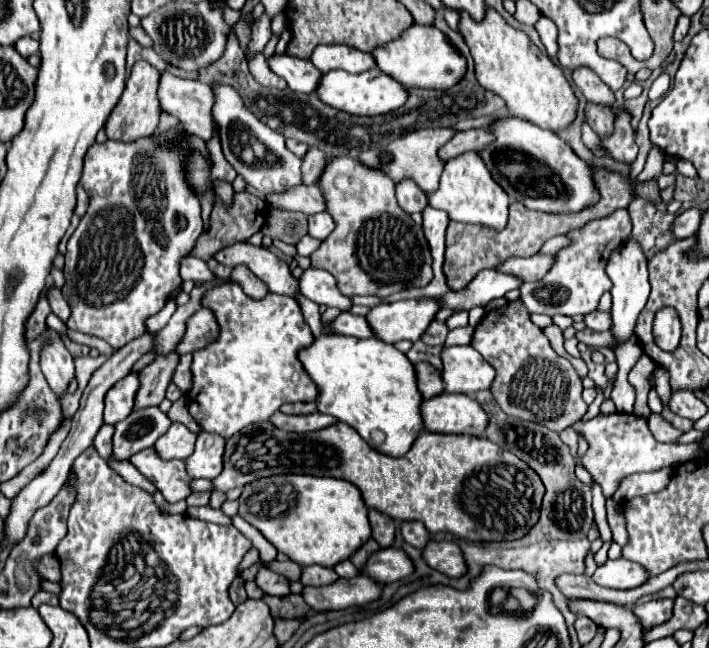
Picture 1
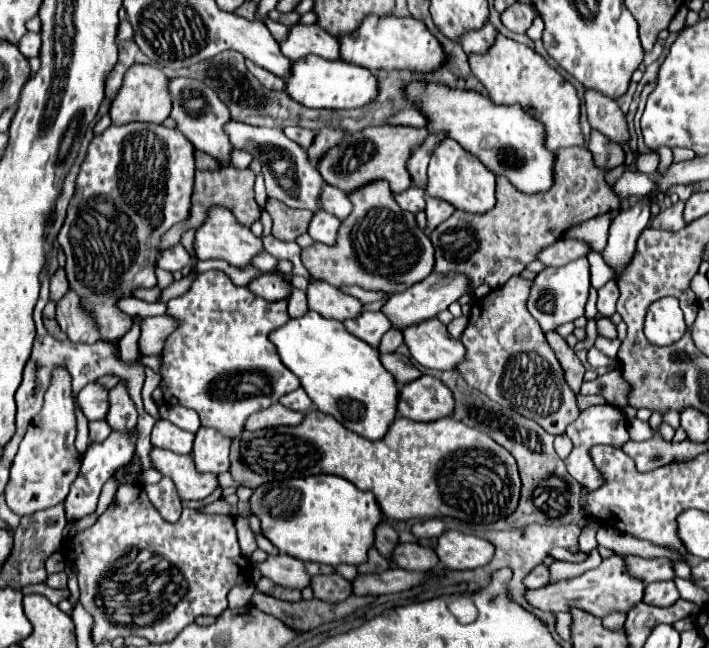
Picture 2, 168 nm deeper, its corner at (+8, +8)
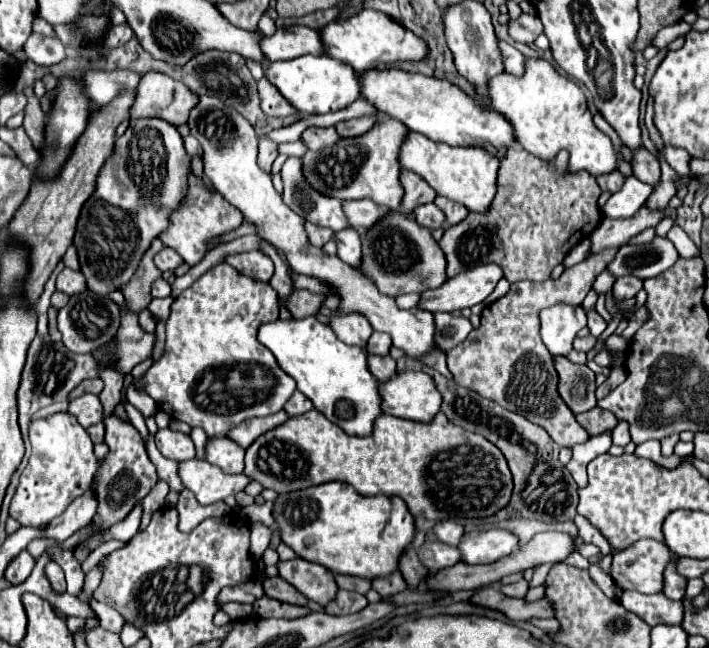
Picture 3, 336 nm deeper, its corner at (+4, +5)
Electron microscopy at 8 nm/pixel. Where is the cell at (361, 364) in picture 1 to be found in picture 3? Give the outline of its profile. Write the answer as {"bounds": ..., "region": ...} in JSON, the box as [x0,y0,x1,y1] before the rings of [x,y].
{"bounds":[258,317,380,437],"region":[[[314,317],[266,323],[258,331],[258,339],[274,353],[278,365],[298,383],[314,407],[332,423],[340,425],[348,435],[368,437],[374,431],[374,421],[380,411],[380,381],[368,369],[364,349],[344,345],[334,331]]]}

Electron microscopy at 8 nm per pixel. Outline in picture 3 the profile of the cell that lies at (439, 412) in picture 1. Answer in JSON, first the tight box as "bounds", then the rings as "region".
{"bounds":[380,371,440,423],"region":[[[402,371],[380,385],[382,411],[392,417],[430,423],[440,411],[440,391],[426,373]]]}

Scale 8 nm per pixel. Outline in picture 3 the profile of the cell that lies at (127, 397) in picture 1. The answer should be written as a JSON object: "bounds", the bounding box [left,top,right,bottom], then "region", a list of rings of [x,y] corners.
{"bounds":[68,393,104,429],"region":[[[86,393],[86,395],[80,395],[80,397],[72,399],[68,411],[80,421],[80,425],[84,429],[100,423],[102,417],[104,417],[104,407],[102,407],[98,395],[92,395],[92,393]]]}

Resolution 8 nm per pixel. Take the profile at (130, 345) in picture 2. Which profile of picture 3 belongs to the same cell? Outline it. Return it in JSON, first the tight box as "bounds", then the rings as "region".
{"bounds":[121,398,149,443],"region":[[[123,398],[121,399],[121,404],[124,406],[130,422],[138,429],[146,443],[149,431],[144,416],[130,402],[123,400]]]}

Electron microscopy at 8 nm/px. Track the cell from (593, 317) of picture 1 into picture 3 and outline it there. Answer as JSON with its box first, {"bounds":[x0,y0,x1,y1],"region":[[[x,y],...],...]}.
{"bounds":[612,275,642,303],"region":[[[628,275],[628,277],[616,279],[616,283],[614,283],[614,287],[612,287],[612,295],[614,295],[614,299],[620,303],[620,301],[634,299],[640,289],[642,289],[642,279]]]}

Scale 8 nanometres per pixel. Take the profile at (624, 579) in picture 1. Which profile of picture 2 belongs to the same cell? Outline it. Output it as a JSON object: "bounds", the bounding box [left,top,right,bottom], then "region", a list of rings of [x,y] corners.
{"bounds":[624,556,674,584],"region":[[[624,556],[628,572],[636,578],[644,578],[646,584],[656,582],[656,580],[674,580],[674,564],[666,558],[654,558],[654,560],[646,560],[646,558],[638,558],[638,556]]]}

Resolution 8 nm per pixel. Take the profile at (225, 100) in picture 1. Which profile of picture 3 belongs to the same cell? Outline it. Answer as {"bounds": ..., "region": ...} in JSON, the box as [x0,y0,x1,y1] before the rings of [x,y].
{"bounds":[280,157,348,231],"region":[[[288,157],[280,169],[280,175],[284,183],[282,197],[292,211],[300,213],[306,221],[330,227],[332,231],[348,227],[342,213],[342,201],[316,193],[316,189],[304,181],[304,173],[300,173],[300,157]]]}

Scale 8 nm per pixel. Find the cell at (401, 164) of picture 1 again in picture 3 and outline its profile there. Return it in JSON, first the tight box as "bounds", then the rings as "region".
{"bounds":[302,119,410,209],"region":[[[386,119],[376,123],[368,133],[358,137],[340,139],[336,145],[326,147],[322,151],[308,151],[302,157],[304,175],[314,189],[328,197],[336,199],[372,199],[378,205],[388,209],[400,209],[400,197],[404,197],[404,189],[400,189],[400,145],[404,137],[408,137],[410,129],[396,119]]]}

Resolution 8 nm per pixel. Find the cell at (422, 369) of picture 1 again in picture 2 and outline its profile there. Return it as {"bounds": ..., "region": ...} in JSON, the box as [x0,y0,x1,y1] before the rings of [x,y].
{"bounds":[380,354,420,386],"region":[[[380,354],[380,362],[394,376],[398,386],[404,386],[406,382],[412,382],[416,376],[420,376],[418,368],[410,362],[410,358],[404,358],[400,354]]]}

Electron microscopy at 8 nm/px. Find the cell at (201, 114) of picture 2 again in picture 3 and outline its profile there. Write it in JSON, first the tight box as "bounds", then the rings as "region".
{"bounds":[188,97,436,359],"region":[[[198,97],[198,103],[192,107],[192,113],[188,117],[190,133],[202,143],[204,149],[204,175],[210,179],[210,173],[214,169],[214,189],[234,207],[238,207],[244,215],[244,219],[258,225],[258,235],[272,243],[276,249],[284,251],[288,257],[290,267],[296,273],[314,275],[334,287],[340,297],[338,311],[360,311],[366,315],[370,325],[376,331],[388,333],[392,337],[392,345],[402,349],[406,357],[422,359],[436,351],[434,335],[434,315],[422,309],[398,309],[394,299],[388,295],[382,295],[376,285],[366,279],[362,273],[352,269],[350,265],[342,263],[340,259],[332,259],[322,253],[322,249],[308,245],[306,233],[304,233],[304,219],[296,215],[288,205],[284,205],[282,197],[274,191],[272,177],[268,172],[256,165],[256,153],[258,153],[258,137],[254,133],[254,127],[244,121],[240,113],[236,113],[232,107],[224,105],[216,97]]]}

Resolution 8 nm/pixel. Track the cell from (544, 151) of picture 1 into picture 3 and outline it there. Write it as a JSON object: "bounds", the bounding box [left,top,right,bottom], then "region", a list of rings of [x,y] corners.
{"bounds":[360,69,518,159],"region":[[[384,69],[384,71],[368,71],[360,77],[364,85],[364,99],[384,111],[388,117],[402,121],[410,131],[422,133],[432,141],[444,141],[448,145],[472,145],[482,147],[494,157],[502,159],[506,149],[516,147],[518,141],[512,133],[510,121],[504,115],[486,109],[476,97],[458,89],[444,79],[424,77],[420,73],[406,73],[400,69]]]}

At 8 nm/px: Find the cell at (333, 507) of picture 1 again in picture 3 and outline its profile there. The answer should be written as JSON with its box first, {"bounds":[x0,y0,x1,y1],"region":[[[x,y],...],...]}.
{"bounds":[272,481,414,579],"region":[[[332,481],[308,489],[282,493],[272,509],[282,543],[312,563],[324,565],[332,573],[364,579],[384,577],[396,569],[398,555],[414,537],[414,519],[400,497],[364,497],[348,483]]]}

